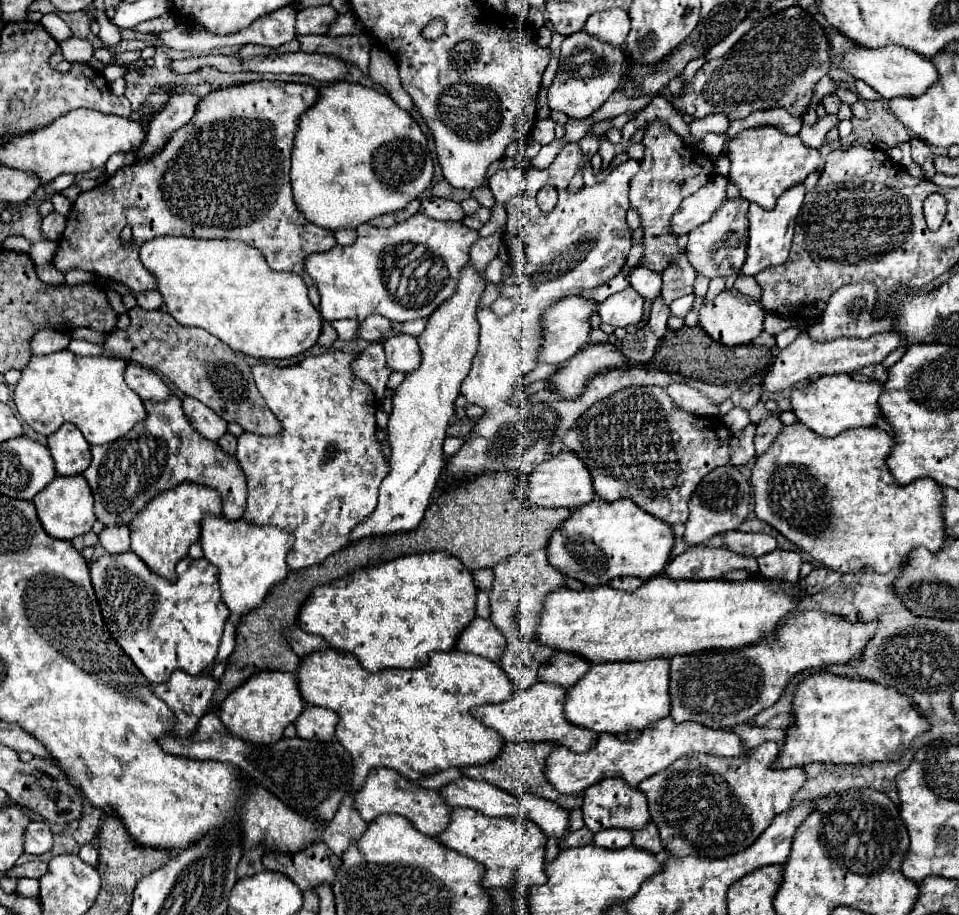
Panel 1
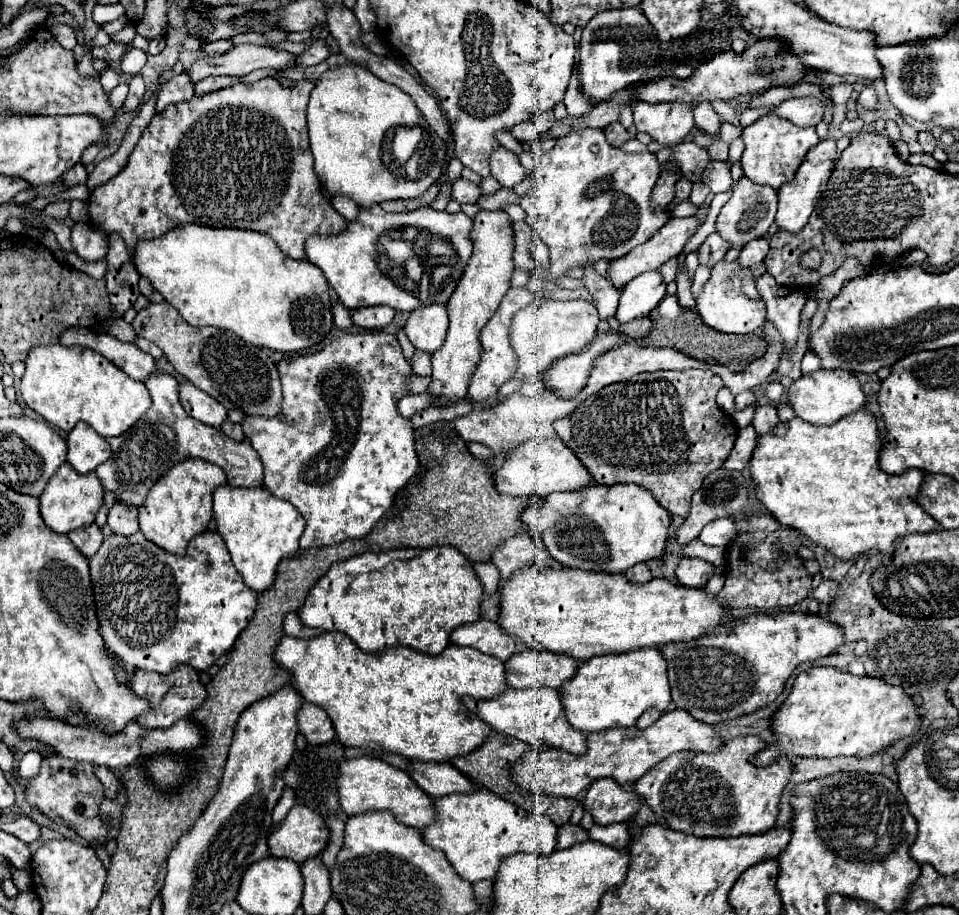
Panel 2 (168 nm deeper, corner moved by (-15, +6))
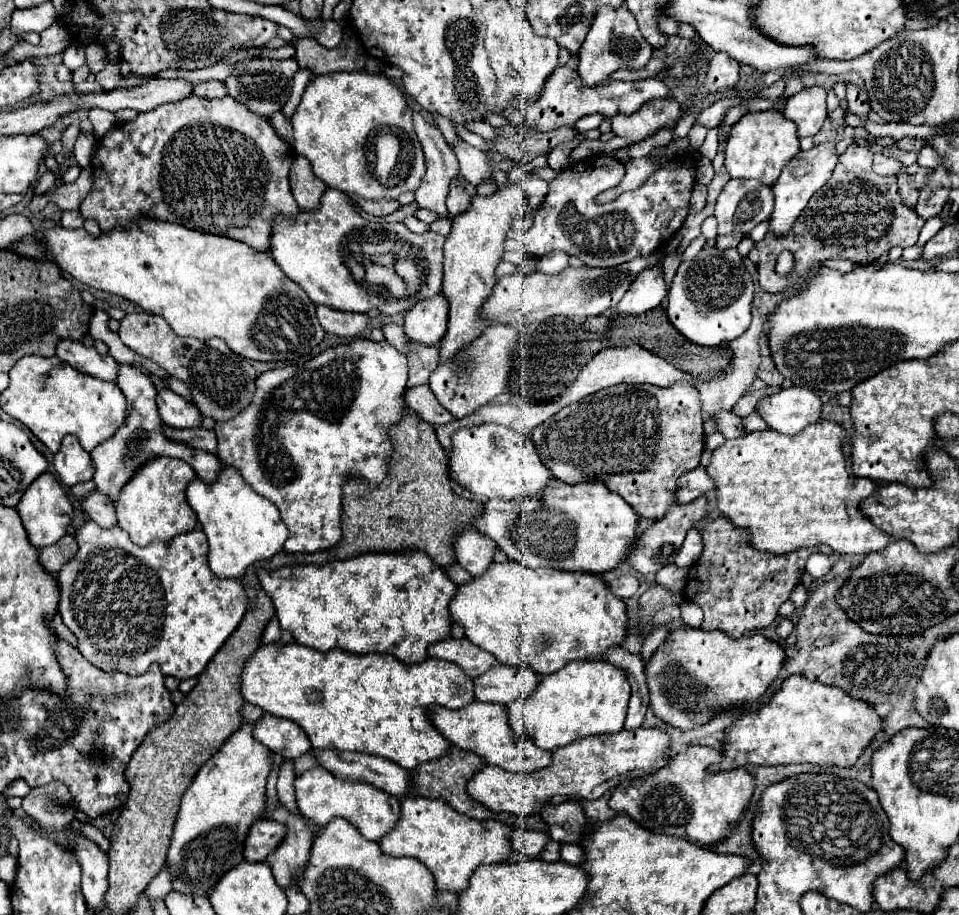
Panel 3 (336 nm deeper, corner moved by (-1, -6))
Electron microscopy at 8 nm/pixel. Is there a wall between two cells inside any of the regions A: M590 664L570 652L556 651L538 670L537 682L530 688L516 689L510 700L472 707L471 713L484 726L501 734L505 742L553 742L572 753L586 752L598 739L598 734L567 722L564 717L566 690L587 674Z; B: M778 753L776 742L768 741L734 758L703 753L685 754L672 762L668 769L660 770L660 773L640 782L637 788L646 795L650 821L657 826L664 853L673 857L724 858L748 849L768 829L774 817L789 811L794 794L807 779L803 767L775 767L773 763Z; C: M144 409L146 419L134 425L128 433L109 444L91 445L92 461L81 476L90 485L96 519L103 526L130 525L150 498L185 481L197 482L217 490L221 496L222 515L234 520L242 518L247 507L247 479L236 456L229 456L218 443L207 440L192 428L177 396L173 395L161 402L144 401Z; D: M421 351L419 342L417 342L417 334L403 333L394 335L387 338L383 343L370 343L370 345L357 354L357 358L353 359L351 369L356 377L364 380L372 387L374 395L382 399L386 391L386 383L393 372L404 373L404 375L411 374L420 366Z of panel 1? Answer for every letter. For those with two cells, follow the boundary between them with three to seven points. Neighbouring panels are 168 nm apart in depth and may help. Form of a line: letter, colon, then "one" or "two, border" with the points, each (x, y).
A: two, border (537, 681), (556, 683), (566, 689)
B: one
C: one
D: two, border (383, 343), (385, 360), (392, 372)

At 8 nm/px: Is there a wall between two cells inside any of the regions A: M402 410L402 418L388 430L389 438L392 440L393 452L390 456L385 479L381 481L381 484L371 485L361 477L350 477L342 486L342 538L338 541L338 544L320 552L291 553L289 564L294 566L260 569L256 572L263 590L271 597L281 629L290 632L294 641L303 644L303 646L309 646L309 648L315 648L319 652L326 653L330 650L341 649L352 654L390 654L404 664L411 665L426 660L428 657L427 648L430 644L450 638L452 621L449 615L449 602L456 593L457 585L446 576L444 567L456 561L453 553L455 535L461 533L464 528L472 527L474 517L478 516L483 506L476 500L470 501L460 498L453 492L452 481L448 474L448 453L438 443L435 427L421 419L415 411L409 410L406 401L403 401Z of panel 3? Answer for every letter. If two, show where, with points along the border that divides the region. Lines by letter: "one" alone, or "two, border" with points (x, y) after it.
A: two, border (294, 565), (322, 564), (364, 551), (417, 549), (443, 567)

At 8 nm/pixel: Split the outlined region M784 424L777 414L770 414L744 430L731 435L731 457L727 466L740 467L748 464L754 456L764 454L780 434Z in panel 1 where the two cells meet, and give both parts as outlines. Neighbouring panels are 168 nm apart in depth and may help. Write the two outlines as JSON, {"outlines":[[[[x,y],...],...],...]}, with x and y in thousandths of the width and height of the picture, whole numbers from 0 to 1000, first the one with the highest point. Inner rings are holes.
{"outlines":[[[[803,452],[787,463],[788,473],[786,477],[786,487],[788,498],[797,496],[801,489],[808,482],[809,475],[813,474],[818,463],[811,458],[810,452]]],[[[782,463],[776,470],[762,475],[762,499],[758,509],[772,510],[778,508],[788,498],[787,473],[788,466]]]]}

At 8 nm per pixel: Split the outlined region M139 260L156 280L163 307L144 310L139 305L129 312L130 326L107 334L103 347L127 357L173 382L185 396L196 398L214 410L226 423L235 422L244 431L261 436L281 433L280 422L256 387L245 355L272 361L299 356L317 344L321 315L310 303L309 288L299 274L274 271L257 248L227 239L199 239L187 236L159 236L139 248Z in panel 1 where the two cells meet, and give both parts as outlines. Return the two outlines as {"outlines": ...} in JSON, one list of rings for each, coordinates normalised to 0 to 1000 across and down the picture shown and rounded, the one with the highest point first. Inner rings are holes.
{"outlines":[[[[166,258],[148,267],[145,284],[161,302],[170,336],[184,352],[216,361],[244,385],[278,396],[312,389],[331,376],[336,349],[323,331],[322,315],[312,299],[284,295],[268,271],[247,262]]],[[[143,333],[135,341],[136,356],[131,361],[121,360],[112,365],[107,374],[112,384],[122,386],[127,391],[132,390],[141,398],[173,412],[193,433],[204,435],[236,462],[245,461],[254,471],[272,477],[293,473],[292,461],[269,427],[262,401],[254,393],[255,388],[244,385],[212,358],[189,356],[172,336],[155,340]]]]}

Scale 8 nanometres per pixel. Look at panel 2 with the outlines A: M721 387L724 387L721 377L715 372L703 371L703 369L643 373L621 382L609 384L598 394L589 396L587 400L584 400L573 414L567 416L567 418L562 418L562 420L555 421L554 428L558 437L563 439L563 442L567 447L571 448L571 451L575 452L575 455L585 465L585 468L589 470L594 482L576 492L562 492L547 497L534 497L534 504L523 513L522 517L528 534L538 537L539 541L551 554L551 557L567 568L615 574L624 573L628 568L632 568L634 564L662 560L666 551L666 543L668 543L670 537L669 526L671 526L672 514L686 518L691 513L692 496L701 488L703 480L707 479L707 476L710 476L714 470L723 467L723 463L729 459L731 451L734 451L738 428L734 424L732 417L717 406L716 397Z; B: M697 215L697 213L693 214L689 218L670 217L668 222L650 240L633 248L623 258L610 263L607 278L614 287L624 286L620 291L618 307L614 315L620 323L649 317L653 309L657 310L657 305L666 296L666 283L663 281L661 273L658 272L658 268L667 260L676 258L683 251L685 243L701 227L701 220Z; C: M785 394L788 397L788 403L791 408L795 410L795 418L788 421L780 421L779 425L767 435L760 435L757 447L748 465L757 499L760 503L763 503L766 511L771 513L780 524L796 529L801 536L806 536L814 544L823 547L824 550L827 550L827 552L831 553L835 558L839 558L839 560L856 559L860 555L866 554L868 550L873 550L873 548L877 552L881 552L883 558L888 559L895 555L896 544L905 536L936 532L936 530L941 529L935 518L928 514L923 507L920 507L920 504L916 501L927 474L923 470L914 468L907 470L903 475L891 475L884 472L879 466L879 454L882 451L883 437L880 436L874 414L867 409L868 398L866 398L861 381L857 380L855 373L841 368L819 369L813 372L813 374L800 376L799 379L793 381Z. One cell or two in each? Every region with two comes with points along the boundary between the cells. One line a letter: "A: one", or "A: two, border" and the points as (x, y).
A: two, border (594, 482), (606, 486), (615, 483), (637, 483), (646, 489), (671, 514)
B: two, border (657, 271), (643, 271), (623, 285)
C: two, border (866, 408), (845, 415), (837, 422), (829, 425), (813, 424), (795, 415)

